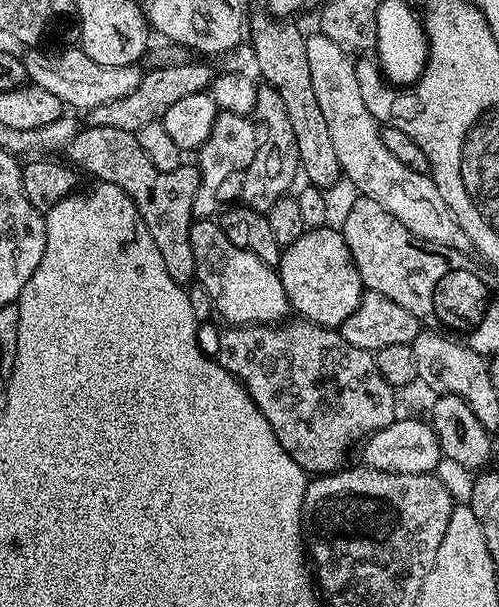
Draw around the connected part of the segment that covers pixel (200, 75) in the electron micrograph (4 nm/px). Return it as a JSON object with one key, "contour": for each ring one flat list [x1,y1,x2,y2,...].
{"contour":[[192,62,164,64,162,66,150,67,150,69,150,72,146,71,142,75,139,86,135,86,135,90,131,90,129,94,123,94,123,98,115,98,115,102,103,102,103,106,95,106,88,109,88,123,92,126,115,126,115,130,127,130,136,134,139,130,143,130,143,126,151,126,164,121,167,110,171,110,171,106,175,106,175,102,179,102,191,94,199,94,206,91,210,84,213,83,215,77,214,70,209,69,207,65,192,64]]}

